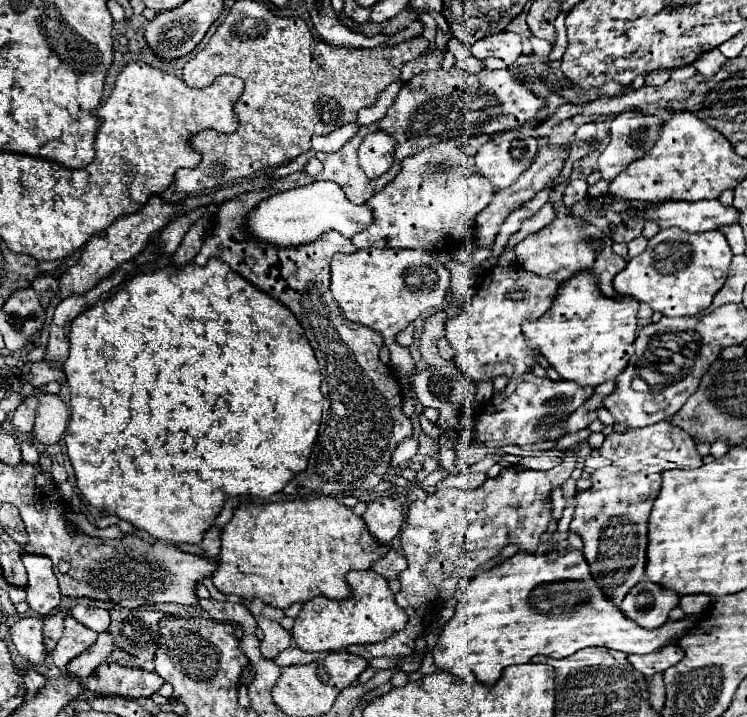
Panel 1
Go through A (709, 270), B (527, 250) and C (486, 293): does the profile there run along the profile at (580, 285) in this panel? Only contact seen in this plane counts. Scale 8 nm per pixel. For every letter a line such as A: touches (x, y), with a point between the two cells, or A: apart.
A: touches (630, 295)
B: touches (597, 281)
C: touches (526, 338)

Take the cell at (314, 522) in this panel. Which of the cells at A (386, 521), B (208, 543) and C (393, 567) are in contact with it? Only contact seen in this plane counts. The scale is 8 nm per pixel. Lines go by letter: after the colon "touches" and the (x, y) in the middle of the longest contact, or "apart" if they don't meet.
A: touches (371, 534)
B: touches (220, 544)
C: touches (379, 557)

